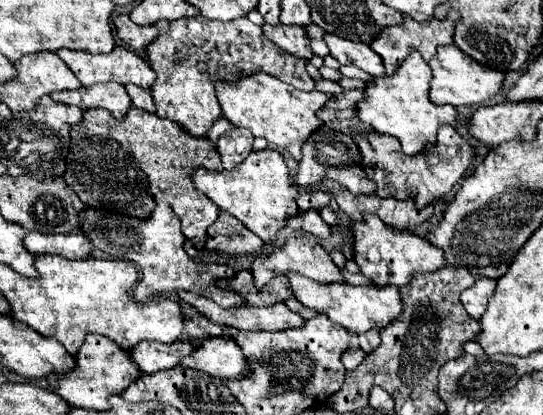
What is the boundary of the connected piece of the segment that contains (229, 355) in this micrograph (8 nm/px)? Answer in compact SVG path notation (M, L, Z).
M221 336L207 338L183 364L223 380L241 380L251 374L251 366L237 342Z

